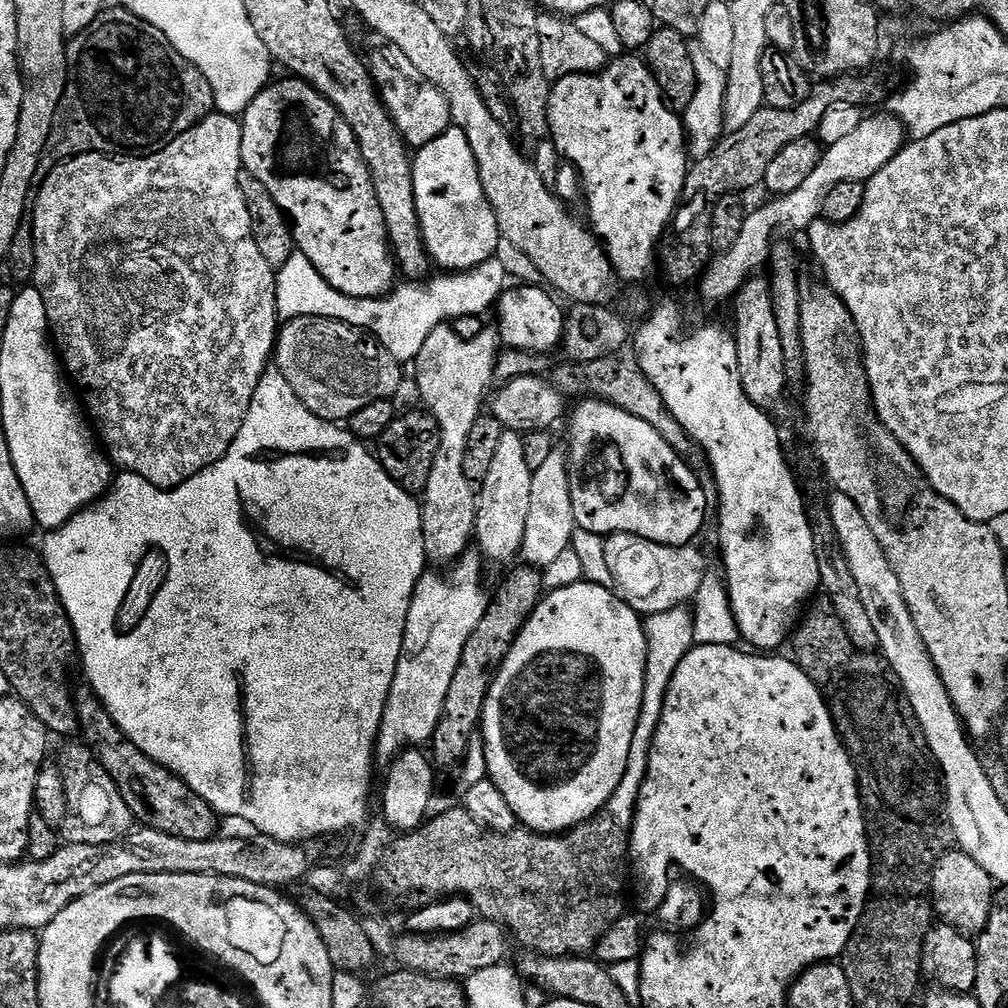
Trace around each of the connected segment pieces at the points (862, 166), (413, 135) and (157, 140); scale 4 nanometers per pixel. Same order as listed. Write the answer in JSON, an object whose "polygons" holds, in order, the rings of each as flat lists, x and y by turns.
{"polygons":[[[891,114,883,115,865,115,863,122,850,135,843,137,839,142,827,145,821,151,818,166,814,166,810,178,806,178,806,182,802,182,798,190,790,190,790,194,769,199,769,204,764,204,753,212,751,209,745,215,742,234,738,234,738,242,723,249,705,267,698,281,700,296,706,303,720,304,723,300,731,301,745,281,760,270,763,264,765,267,769,263,772,245,777,239,776,232,807,233,813,222,821,219,822,202,826,194,830,194,830,190,838,186,838,182,866,182,904,149,906,133,903,124]],[[387,42,377,45,377,48,366,56,368,72,372,75,377,92,380,93,381,102,388,107,393,122,398,126,404,143,409,149,418,150,434,142,434,138,438,138,438,134,445,132,452,124,450,106,442,93,433,84,422,79,418,70,414,70,414,66,410,66,410,58,406,58,406,54,398,50,398,46]],[[123,6,105,7,82,34,71,37,66,47,66,86,58,102,54,126,46,142,46,150,38,162,38,177,49,176,58,165,73,156,91,152,105,154,151,154,160,152,174,138,190,130,200,120,213,115,211,88,204,75,184,60,182,54,166,38,158,26,150,26]]]}

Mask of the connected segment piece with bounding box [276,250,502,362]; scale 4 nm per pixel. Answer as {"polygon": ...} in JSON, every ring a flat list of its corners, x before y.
{"polygon":[[296,250,278,270,276,315,284,322,303,316,329,316,339,320,348,308,346,322,351,328,364,329,396,360,412,362,418,350,422,350,422,342,430,338,438,325,455,322,459,316,483,317,484,311,488,307,491,309,501,295,500,278,502,271,498,263,489,262,463,274,440,274,437,280,429,279,422,283,404,282,401,288,393,287,385,295,359,300,342,294,342,290,334,290,334,286,330,286,330,282,326,282,326,278,322,278,319,270,309,262,306,254]]}

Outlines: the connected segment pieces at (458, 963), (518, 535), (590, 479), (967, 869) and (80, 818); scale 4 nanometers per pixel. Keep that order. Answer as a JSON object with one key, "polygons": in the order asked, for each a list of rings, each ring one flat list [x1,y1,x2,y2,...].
{"polygons":[[[477,918,472,921,468,927,463,928,460,932,445,932,443,934,433,934,431,936,422,936,419,934,404,934,404,937,401,935,399,939,397,939,395,944,395,953,394,960,397,960,395,963,402,968,409,968,410,970,414,970,418,974,426,974,427,976,437,976,438,978,442,978,443,980,458,980,463,981,465,978,473,976,478,970,486,970,490,966,494,966,495,964,505,963,509,958,508,956,508,940,510,944,510,936,506,931,504,925,496,924,493,920,485,920,483,918]],[[504,431,494,454,494,463,486,473,486,478,478,484,474,544,489,561,497,560,500,564,514,558,516,560,521,555,523,535,526,534,533,469,526,466,526,458,522,458,523,441,521,433]],[[585,399,573,412,571,409,570,419,567,421,568,480,577,528,592,531,605,538,614,532,629,532,671,548,691,545,695,541,692,539,705,531,703,528,704,519,708,516,708,496,704,493,699,478,687,464,688,460,673,450,670,443,648,422,605,400]],[[953,850,937,860,932,871,932,906,943,923,954,926,966,936,975,937,988,924,993,895,992,876,965,852]],[[65,744,68,745,61,750,58,757,62,782,66,782,70,813,62,825,62,833,64,832,65,836,63,839,69,844,113,844,115,840,121,840,133,831,134,821,130,806,126,806,118,786,114,786,114,778,106,774,95,752,91,752,87,744]]]}

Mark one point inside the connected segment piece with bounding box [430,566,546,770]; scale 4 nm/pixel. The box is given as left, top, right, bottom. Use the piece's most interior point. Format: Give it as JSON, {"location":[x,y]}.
{"location":[517,596]}

